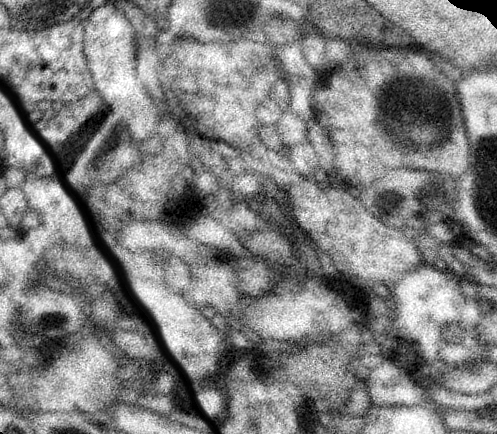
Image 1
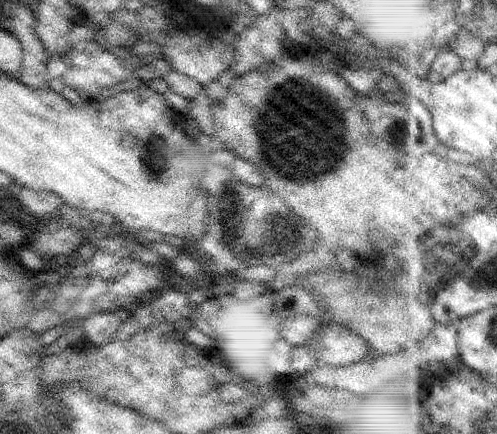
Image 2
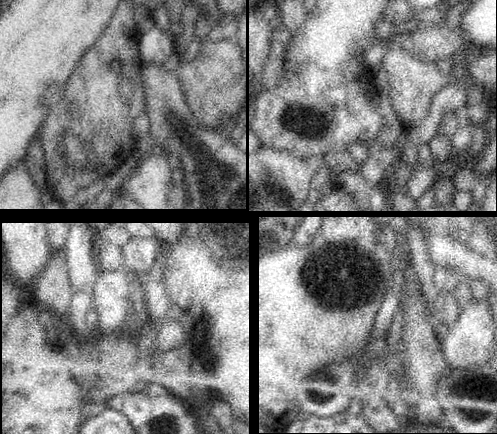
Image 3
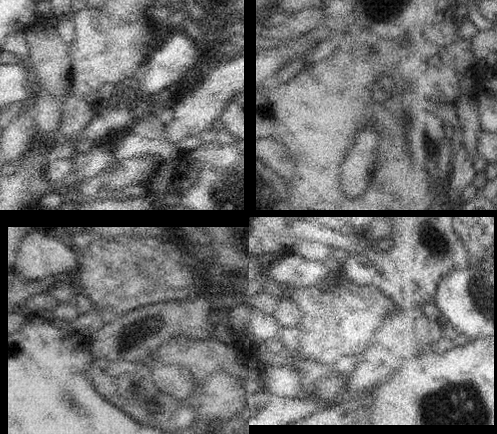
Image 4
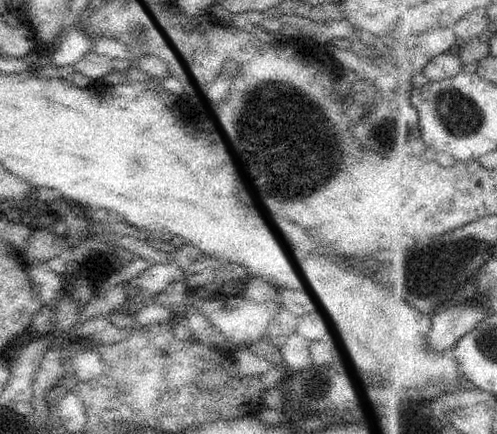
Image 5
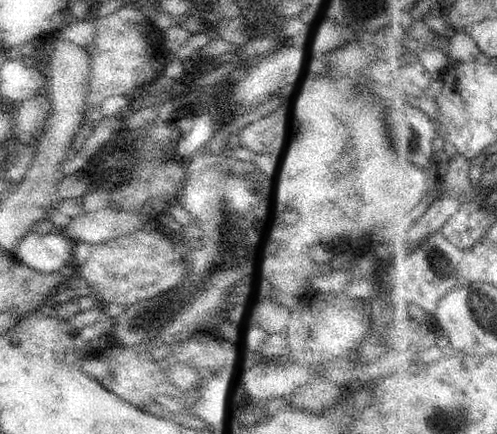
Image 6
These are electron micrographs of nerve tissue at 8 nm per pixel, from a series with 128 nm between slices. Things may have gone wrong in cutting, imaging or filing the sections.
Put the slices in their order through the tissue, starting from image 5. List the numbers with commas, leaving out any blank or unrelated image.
5, 2, 3, 6, 4, 1

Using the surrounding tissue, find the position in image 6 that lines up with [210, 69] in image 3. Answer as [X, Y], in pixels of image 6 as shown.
[124, 272]

